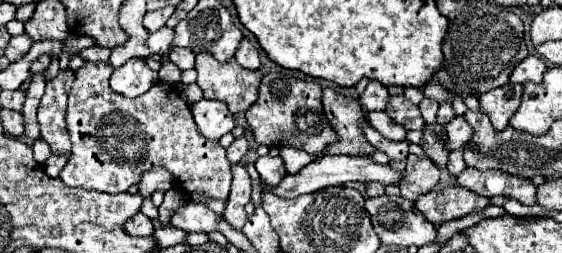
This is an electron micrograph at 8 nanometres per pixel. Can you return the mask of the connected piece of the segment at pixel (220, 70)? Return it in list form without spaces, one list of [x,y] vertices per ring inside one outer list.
[[[209,54],[197,56],[195,70],[199,74],[197,84],[203,90],[203,98],[227,102],[233,114],[247,112],[257,100],[259,82],[263,78],[259,70],[245,70],[235,60],[229,60],[229,64],[217,64]]]

